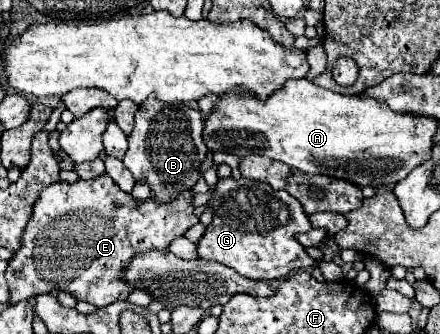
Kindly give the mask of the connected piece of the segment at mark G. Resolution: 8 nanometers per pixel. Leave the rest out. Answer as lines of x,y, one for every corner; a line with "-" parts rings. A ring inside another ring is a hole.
229,176
217,182
207,208
213,210
213,220
197,242
197,254
203,260
215,260
253,280
287,278
295,270
315,264
315,260
295,240
297,232
307,232
311,228
309,218
299,200
285,190
273,190
265,182
249,178
235,180

